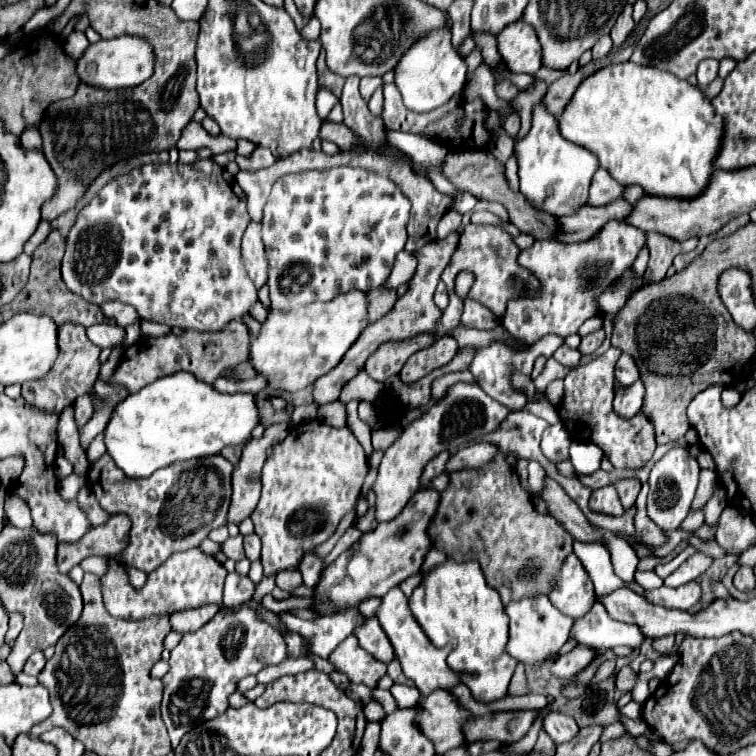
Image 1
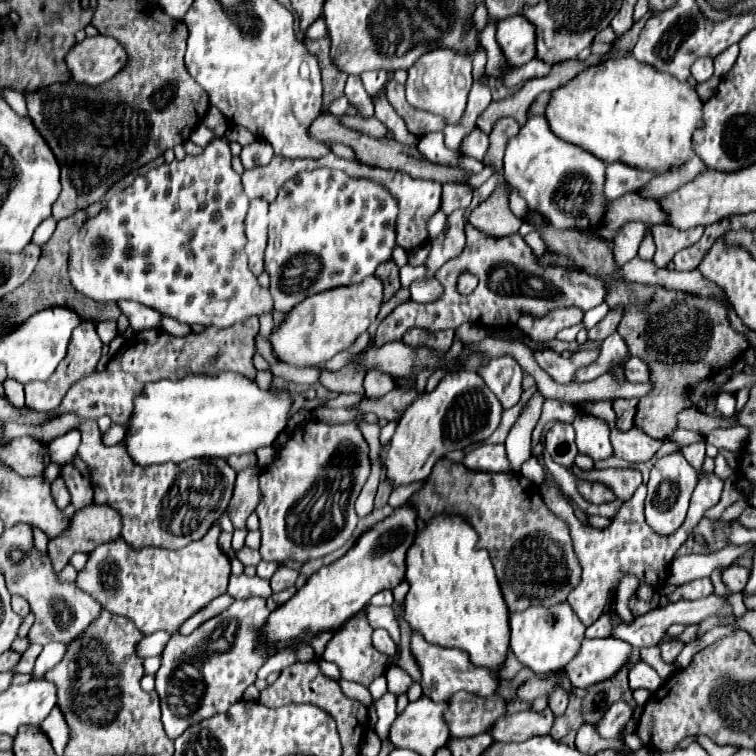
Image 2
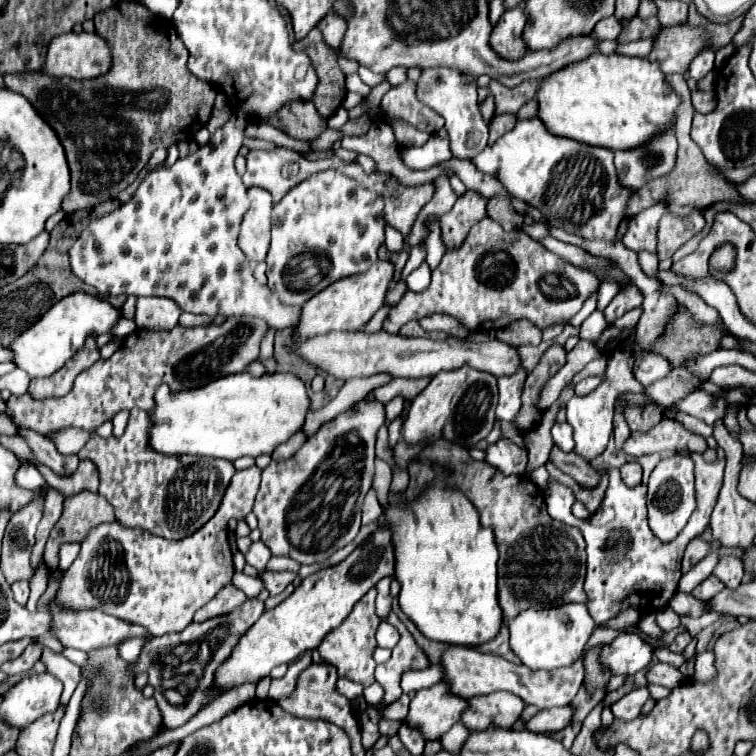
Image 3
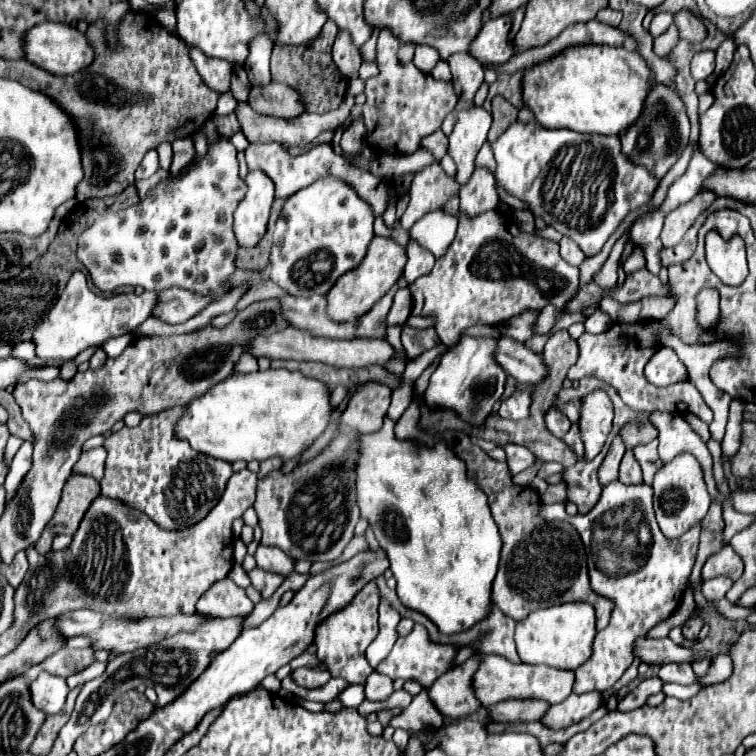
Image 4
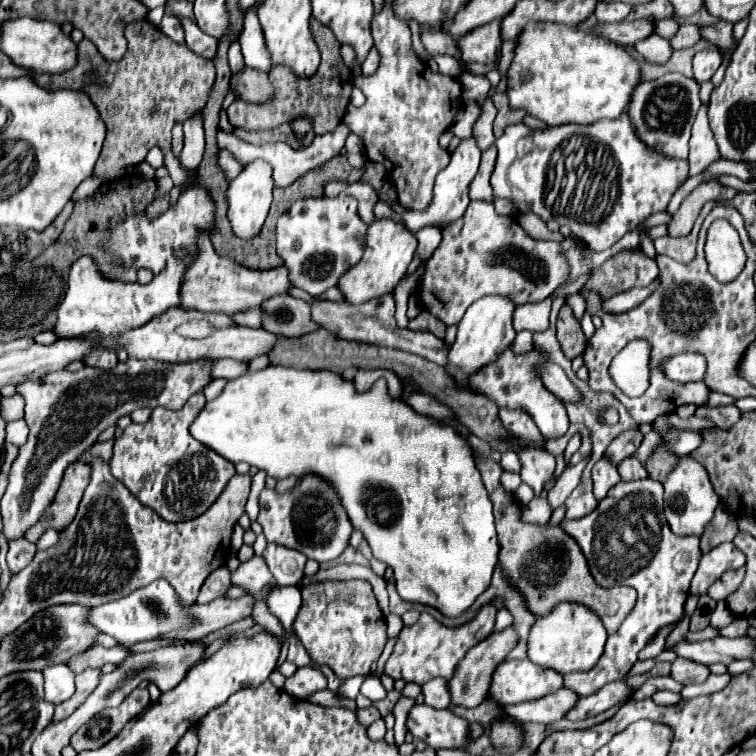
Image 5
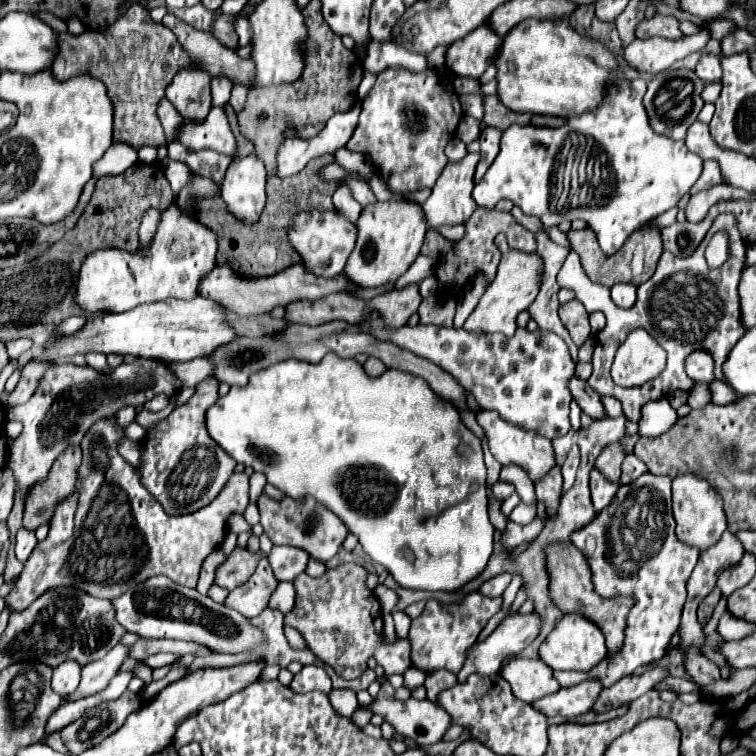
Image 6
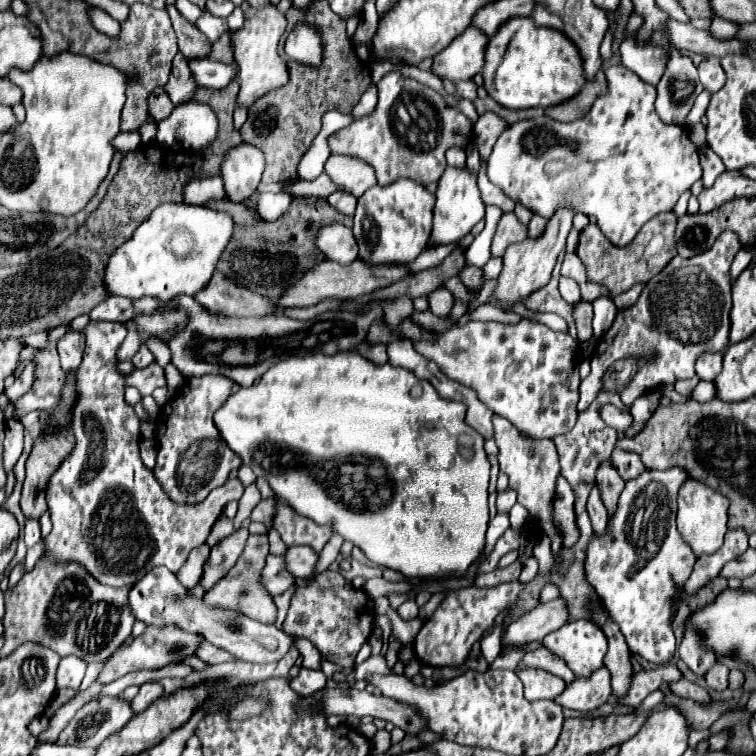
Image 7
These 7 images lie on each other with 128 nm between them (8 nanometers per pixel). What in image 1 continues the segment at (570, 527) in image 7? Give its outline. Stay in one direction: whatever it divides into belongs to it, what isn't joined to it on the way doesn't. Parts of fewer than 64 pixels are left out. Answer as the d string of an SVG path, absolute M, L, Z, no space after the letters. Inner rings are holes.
M488 442L470 444L450 456L450 460L446 464L446 472L464 470L464 468L480 468L484 462L490 464L496 454L498 454L498 446L494 446L494 444L488 444Z

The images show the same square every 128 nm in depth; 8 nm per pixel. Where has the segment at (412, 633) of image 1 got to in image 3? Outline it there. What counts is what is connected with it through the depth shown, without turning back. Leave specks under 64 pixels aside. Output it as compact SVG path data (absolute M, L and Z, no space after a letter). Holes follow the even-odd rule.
M595 628L578 662L568 668L558 668L558 670L530 670L524 664L512 664L496 654L482 654L474 648L466 648L466 646L450 646L442 656L442 664L446 670L444 680L450 682L452 692L456 692L458 696L464 696L466 700L484 696L484 694L492 694L496 690L506 690L506 692L520 696L526 704L532 704L540 710L552 708L552 706L564 706L564 704L572 702L578 688L582 686L583 661L586 652L599 644L611 643L618 635L619 631L617 630Z

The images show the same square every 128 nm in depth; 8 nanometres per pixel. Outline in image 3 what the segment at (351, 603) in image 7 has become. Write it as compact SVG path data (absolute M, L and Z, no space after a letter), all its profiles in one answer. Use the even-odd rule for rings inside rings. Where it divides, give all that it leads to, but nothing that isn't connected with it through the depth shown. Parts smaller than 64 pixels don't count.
M372 588L372 592L368 592L360 604L356 604L356 608L350 612L348 620L344 620L344 624L340 624L336 630L328 632L328 636L324 636L322 644L318 646L320 656L330 662L332 666L336 666L338 676L348 678L352 682L358 682L362 686L370 686L374 682L374 660L372 660L372 650L376 648L376 628L380 624L380 618L376 616L374 610L374 600L376 600L376 588Z

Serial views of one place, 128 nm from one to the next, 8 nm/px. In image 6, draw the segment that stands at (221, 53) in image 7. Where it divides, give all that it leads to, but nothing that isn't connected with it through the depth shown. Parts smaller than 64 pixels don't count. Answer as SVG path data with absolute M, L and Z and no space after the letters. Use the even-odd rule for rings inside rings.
M220 16L218 20L216 20L216 24L214 24L214 38L218 40L218 42L222 42L224 46L228 46L228 48L238 48L238 36L236 36L236 32L234 32L234 26L232 26L232 16Z

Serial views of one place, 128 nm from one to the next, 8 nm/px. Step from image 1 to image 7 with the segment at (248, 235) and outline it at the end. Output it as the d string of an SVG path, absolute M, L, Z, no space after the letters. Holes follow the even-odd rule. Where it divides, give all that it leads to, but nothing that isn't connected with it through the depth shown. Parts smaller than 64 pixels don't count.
M242 142L234 148L228 148L220 170L228 198L232 202L242 202L256 192L264 172L264 152L248 142Z

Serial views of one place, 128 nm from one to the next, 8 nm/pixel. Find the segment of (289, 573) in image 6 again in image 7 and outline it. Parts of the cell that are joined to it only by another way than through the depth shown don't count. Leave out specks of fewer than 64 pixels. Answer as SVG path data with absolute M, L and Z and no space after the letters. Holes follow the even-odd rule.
M292 546L284 558L288 560L288 570L292 570L296 578L308 578L318 564L318 552L308 546Z

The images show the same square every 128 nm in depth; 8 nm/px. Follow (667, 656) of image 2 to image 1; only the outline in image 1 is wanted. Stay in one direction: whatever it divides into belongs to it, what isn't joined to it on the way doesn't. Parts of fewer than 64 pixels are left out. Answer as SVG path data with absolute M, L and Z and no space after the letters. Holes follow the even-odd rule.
M666 636L666 638L658 638L654 640L654 650L662 656L668 656L670 652L674 652L674 636Z

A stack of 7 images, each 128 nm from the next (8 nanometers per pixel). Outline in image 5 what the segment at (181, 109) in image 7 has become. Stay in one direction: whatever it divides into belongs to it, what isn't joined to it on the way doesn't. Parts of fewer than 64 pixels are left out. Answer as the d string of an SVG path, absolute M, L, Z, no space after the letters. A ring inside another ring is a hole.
M340 122L332 132L326 132L326 134L322 134L322 136L316 136L308 146L292 148L292 146L286 144L286 142L252 146L252 144L248 144L248 142L244 142L244 140L238 140L234 134L224 132L222 128L218 128L218 132L216 132L216 142L218 142L218 148L230 150L230 152L234 154L234 158L236 158L240 164L248 164L248 162L254 162L254 160L258 160L258 158L266 160L266 162L272 166L272 170L274 170L274 174L272 174L274 184L276 184L278 188L286 188L286 186L290 186L294 180L298 180L304 172L308 172L308 170L320 166L322 162L330 160L332 156L336 156L336 154L344 148L344 142L346 142L348 134L350 134L348 124L346 124L346 122Z

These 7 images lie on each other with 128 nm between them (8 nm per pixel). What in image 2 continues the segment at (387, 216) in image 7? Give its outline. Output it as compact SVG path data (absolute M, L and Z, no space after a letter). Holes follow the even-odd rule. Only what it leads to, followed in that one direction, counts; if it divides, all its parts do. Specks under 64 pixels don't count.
M368 276L364 282L354 286L340 286L330 288L328 292L320 292L316 296L308 296L292 314L286 316L284 324L272 332L268 338L274 352L286 364L306 368L306 366L320 366L330 360L340 350L346 350L354 344L354 340L370 326L376 318L382 304L382 280L378 276Z

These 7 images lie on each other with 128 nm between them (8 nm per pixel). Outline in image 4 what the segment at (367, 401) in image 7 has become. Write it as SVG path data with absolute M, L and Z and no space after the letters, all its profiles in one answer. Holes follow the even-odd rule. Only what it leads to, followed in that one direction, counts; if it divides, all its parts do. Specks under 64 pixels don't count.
M280 368L264 372L258 370L254 374L232 374L216 384L216 388L210 388L210 392L206 392L200 400L192 400L186 406L186 414L180 418L180 424L176 424L176 436L188 440L198 452L226 462L264 462L274 456L288 462L300 456L308 446L312 446L312 442L328 428L330 418L336 410L338 406L332 406L330 402L330 390L316 380L304 378L300 372ZM384 416L384 424L378 432L374 434L358 434L358 462L356 462L356 502L360 508L360 516L364 520L368 520L370 528L374 530L374 536L380 544L380 548L386 552L388 562L390 562L390 570L398 582L396 592L398 598L404 606L418 610L422 614L426 614L444 634L454 634L460 630L470 628L472 624L476 624L478 620L482 620L488 614L490 608L490 592L492 592L492 580L496 576L498 570L498 558L500 558L500 534L496 528L496 522L492 520L490 514L490 506L488 506L488 496L484 494L484 490L480 490L480 486L476 484L476 480L472 480L472 476L468 476L468 468L464 464L464 460L460 460L454 450L448 448L448 444L444 440L436 442L434 446L426 446L420 444L416 440L398 440L394 436L394 420L390 420L388 416Z

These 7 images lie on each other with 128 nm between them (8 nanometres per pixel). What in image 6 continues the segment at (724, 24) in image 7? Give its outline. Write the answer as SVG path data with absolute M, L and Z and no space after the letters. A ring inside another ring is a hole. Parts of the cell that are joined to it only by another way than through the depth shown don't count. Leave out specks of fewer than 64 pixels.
M702 28L694 36L686 36L684 40L664 40L664 38L648 38L648 40L632 40L624 46L624 60L638 72L660 74L668 70L676 60L700 52L710 42L710 30Z

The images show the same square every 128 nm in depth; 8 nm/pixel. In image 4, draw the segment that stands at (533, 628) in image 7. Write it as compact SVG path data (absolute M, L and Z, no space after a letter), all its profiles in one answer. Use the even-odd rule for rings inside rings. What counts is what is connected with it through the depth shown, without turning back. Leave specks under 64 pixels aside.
M474 654L464 664L450 668L436 684L430 686L430 698L434 706L452 720L474 714L482 704L476 698L472 676L480 666L480 654Z

